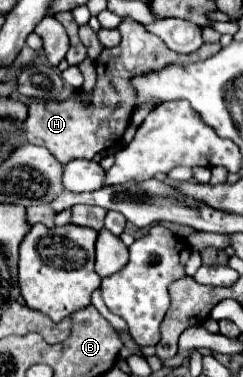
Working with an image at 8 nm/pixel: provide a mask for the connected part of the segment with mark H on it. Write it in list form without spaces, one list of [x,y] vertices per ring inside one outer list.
[[[124,18],[124,22],[118,26],[122,34],[122,42],[114,48],[108,48],[100,54],[96,60],[96,70],[98,70],[98,82],[92,90],[92,94],[80,96],[70,96],[64,102],[58,104],[40,103],[33,101],[30,104],[28,120],[24,124],[26,138],[30,144],[44,146],[50,150],[50,154],[66,164],[72,158],[94,158],[94,154],[104,152],[116,144],[120,144],[124,130],[130,124],[132,118],[132,86],[130,80],[136,74],[144,74],[148,70],[164,68],[174,62],[198,62],[206,60],[208,56],[214,56],[222,46],[220,42],[216,44],[202,44],[200,50],[188,56],[180,56],[172,52],[158,36],[146,32],[142,24],[138,24],[132,18]]]

